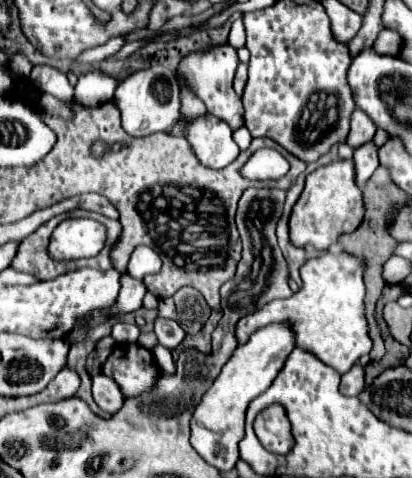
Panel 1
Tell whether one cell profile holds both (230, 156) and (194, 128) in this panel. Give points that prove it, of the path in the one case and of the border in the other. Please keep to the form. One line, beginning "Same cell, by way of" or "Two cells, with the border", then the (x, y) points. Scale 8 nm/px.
Same cell, by way of (209, 144)

